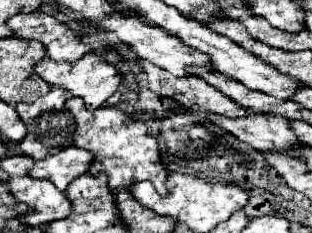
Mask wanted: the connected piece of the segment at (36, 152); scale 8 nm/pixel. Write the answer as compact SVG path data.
M54 88L48 94L44 94L42 98L38 98L36 102L32 102L32 104L26 104L26 102L16 104L16 110L18 110L20 118L28 128L26 138L20 142L20 148L26 156L30 156L34 160L44 160L46 156L52 156L52 154L56 154L64 148L74 146L76 120L72 116L72 112L68 112L64 108L66 100L68 100L68 92L64 88Z

